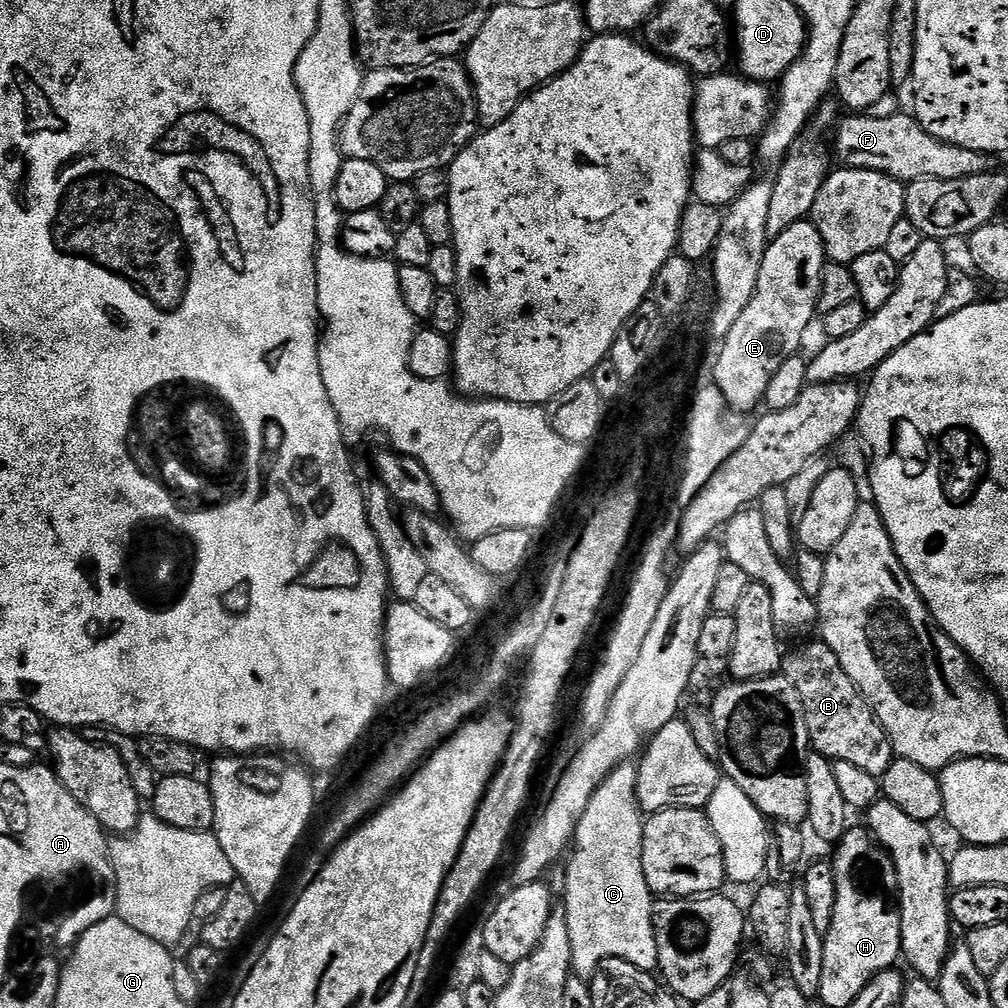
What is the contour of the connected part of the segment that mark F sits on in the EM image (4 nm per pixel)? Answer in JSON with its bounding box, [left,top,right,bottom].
[834,114,993,182]

